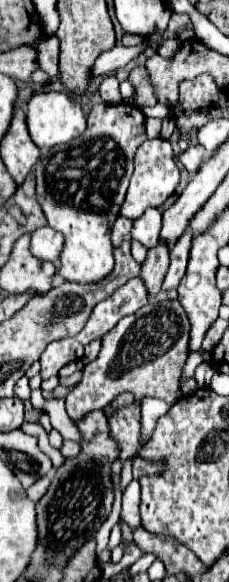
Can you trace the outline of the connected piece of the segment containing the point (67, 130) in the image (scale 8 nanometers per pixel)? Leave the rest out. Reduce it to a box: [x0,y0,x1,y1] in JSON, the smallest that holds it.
[27,92,87,148]

